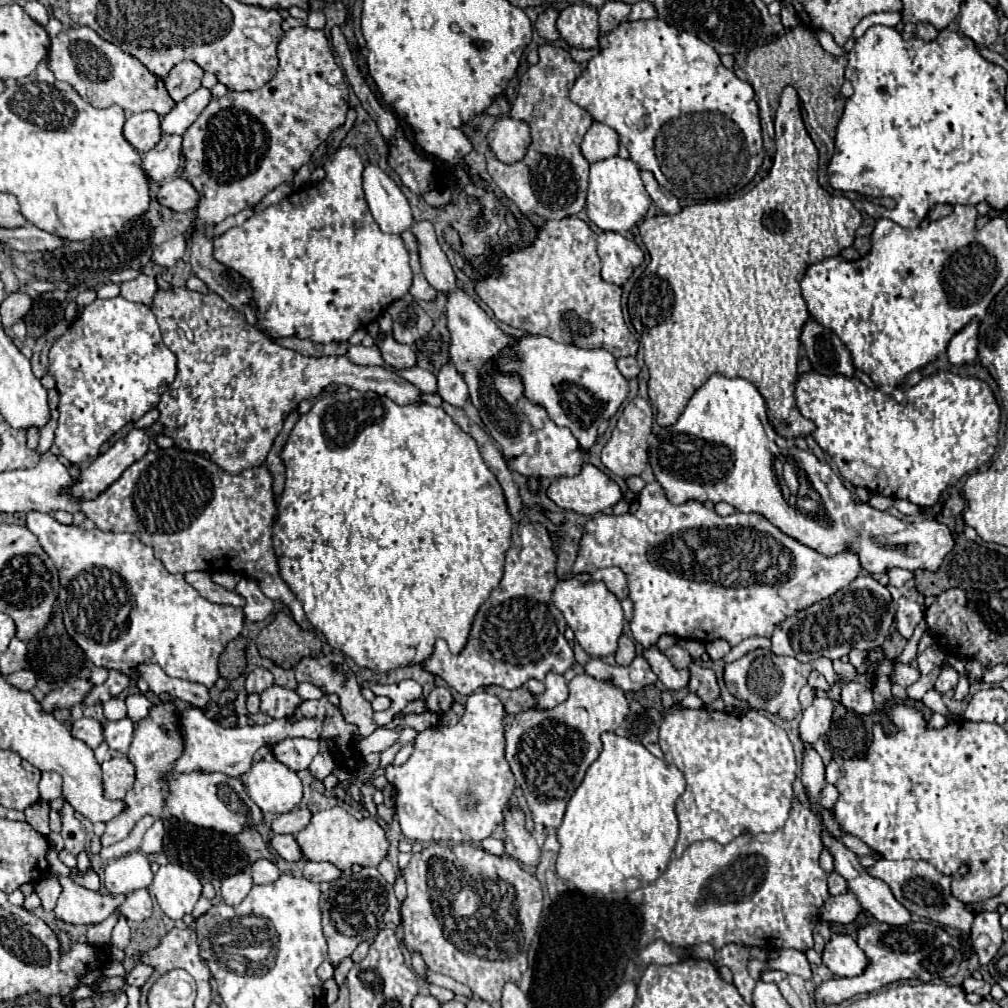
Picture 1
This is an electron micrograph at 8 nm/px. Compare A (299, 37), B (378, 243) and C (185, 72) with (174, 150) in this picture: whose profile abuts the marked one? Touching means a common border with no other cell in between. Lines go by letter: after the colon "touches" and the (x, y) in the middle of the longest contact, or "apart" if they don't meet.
A: touches (181, 151)
B: apart
C: apart

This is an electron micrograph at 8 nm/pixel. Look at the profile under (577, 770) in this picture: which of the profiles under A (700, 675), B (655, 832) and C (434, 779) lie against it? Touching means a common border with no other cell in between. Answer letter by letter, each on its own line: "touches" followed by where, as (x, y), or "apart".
A: apart
B: touches (583, 777)
C: touches (505, 751)

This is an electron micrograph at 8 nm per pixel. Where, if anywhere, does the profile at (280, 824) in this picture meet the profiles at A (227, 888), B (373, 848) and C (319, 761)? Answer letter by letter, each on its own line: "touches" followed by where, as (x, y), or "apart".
A: apart
B: touches (304, 826)
C: apart

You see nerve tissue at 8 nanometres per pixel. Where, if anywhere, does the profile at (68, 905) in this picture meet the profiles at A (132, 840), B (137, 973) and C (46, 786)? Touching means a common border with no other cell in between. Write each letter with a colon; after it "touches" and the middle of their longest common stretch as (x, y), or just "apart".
A: apart
B: apart
C: apart

